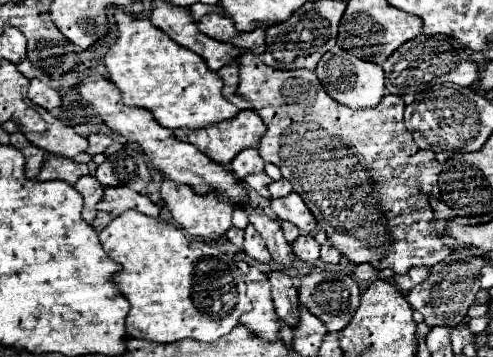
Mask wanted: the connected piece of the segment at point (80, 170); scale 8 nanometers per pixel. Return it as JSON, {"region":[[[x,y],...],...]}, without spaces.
{"region":[[[52,155],[50,159],[46,159],[46,163],[42,165],[42,171],[38,175],[40,181],[50,181],[50,179],[60,179],[66,181],[70,185],[74,185],[78,181],[78,177],[86,175],[88,167],[86,165],[78,165],[72,159],[64,159],[58,155]]]}

